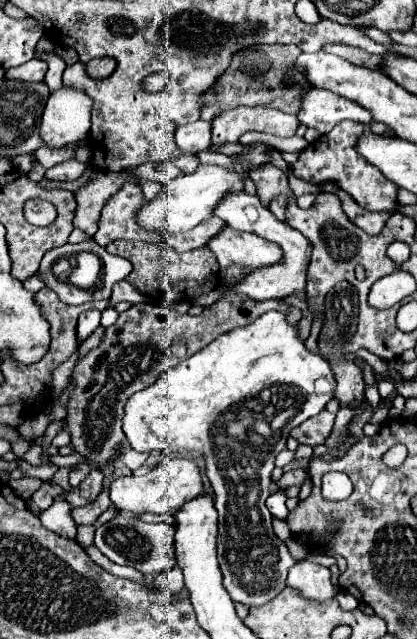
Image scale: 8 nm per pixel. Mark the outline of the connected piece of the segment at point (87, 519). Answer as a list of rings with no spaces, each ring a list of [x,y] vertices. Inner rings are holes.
[[[102,489],[102,493],[96,497],[96,501],[84,505],[84,507],[76,507],[72,509],[72,519],[78,525],[96,525],[96,519],[100,513],[104,513],[110,507],[110,499],[108,499],[108,489]]]

